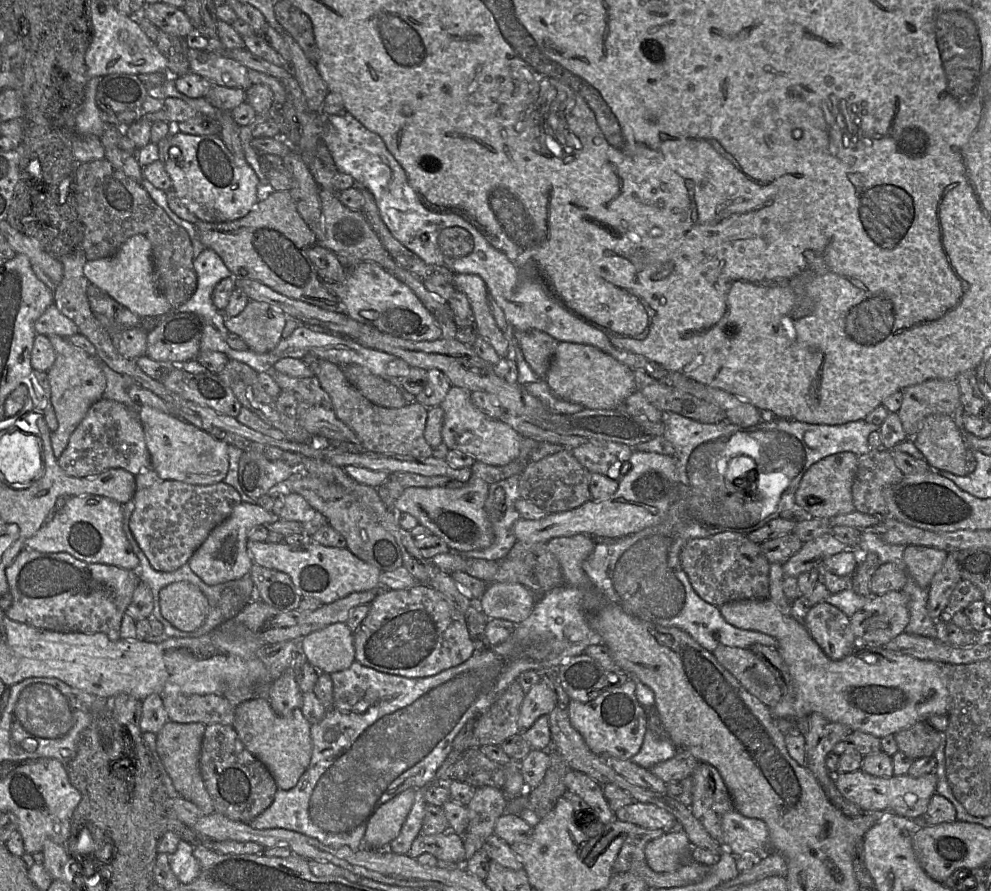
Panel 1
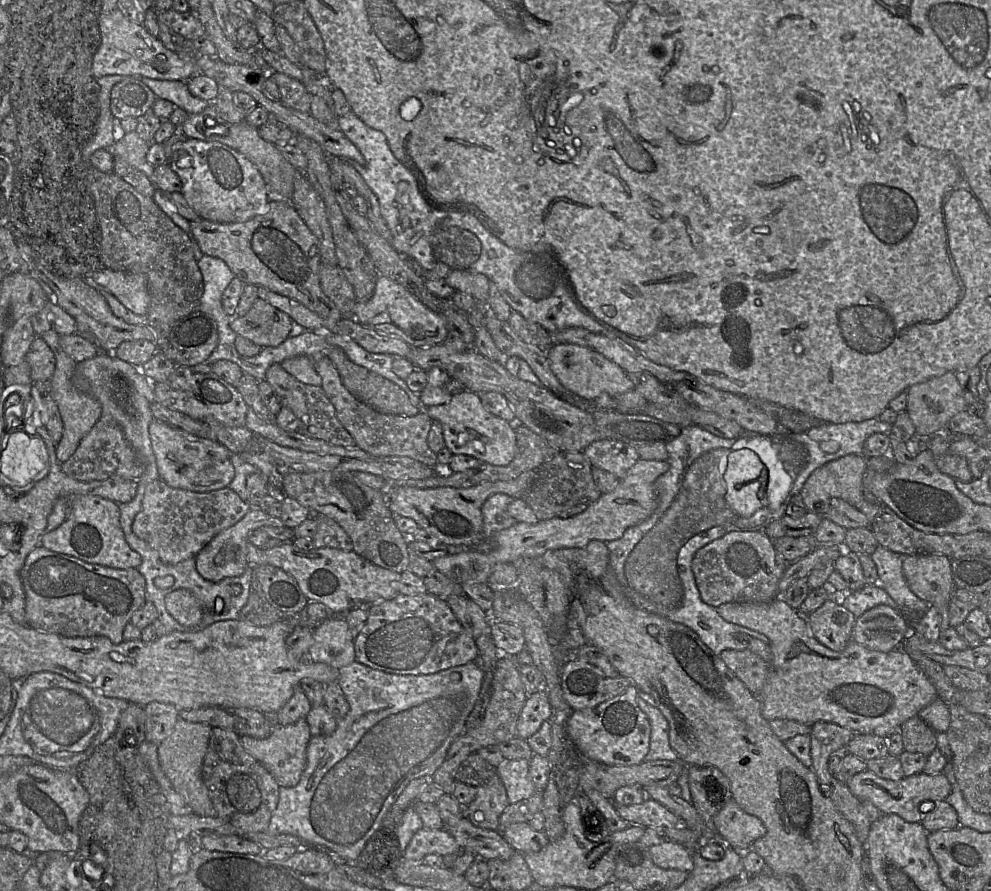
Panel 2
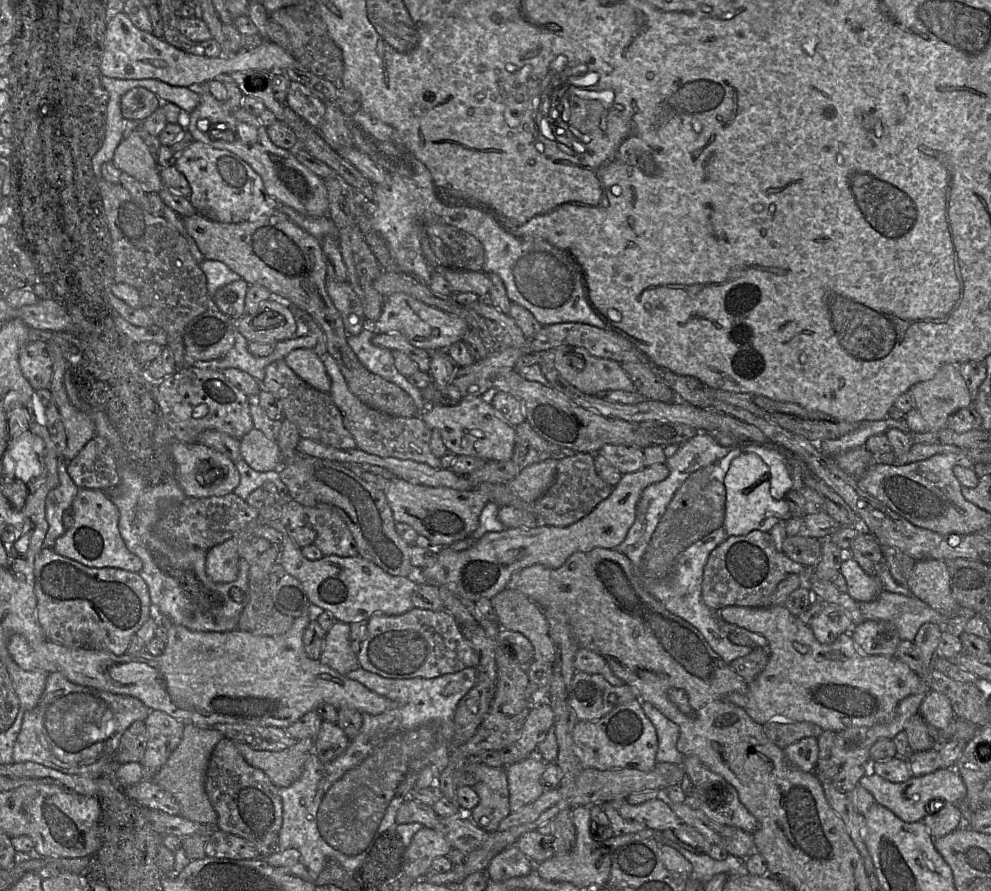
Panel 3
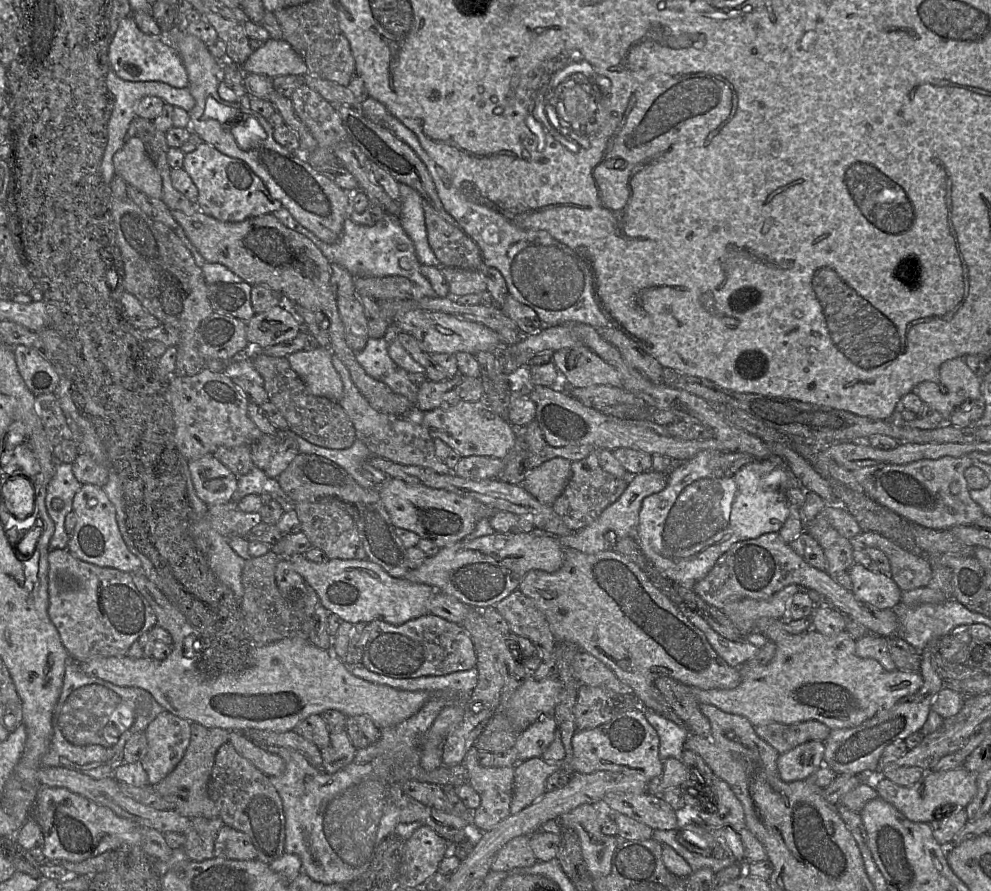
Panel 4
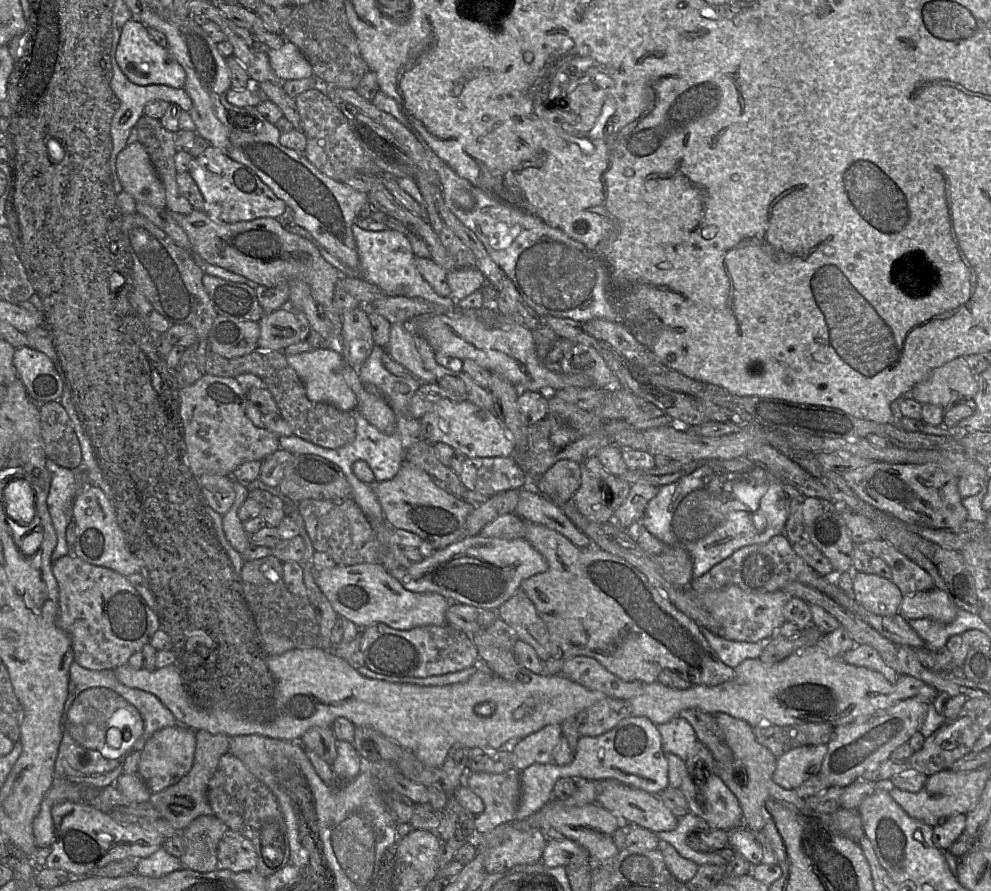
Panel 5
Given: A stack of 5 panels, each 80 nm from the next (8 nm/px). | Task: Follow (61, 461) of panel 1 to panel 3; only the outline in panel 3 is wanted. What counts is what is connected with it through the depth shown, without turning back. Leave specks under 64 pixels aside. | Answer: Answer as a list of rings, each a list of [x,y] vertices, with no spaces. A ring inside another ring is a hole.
[[[98,435],[75,458],[67,461],[67,472],[79,489],[110,490],[120,482],[113,448]]]

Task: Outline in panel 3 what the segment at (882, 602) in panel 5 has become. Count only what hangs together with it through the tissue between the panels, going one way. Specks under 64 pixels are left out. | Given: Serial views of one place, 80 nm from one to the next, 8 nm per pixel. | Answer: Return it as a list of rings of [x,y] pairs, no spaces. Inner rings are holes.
[[[845,551],[844,556],[840,574],[846,579],[847,594],[857,602],[869,602],[875,599],[883,591],[879,579],[865,573],[852,558],[850,551]]]

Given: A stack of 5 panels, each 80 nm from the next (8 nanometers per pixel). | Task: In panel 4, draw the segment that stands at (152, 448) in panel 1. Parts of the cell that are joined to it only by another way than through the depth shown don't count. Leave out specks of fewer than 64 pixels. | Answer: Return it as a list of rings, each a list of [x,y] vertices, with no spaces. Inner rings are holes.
[[[213,454],[188,463],[198,497],[207,505],[229,502],[236,496],[238,478]]]

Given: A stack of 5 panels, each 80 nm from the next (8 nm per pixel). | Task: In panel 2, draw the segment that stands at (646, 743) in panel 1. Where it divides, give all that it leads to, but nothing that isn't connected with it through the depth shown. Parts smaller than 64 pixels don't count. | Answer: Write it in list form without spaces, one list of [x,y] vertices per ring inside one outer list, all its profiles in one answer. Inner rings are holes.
[[[638,697],[637,703],[647,716],[651,726],[649,751],[644,762],[679,761],[678,755],[669,743],[669,724],[666,718],[657,707],[648,704],[640,697]]]

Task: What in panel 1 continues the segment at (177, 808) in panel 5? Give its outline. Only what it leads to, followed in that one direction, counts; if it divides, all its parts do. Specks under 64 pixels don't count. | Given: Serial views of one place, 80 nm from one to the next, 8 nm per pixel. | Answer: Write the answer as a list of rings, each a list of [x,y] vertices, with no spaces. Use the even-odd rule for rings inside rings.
[[[168,721],[157,734],[157,752],[175,789],[182,798],[194,803],[203,816],[215,813],[212,799],[200,771],[200,754],[206,726],[203,723]]]

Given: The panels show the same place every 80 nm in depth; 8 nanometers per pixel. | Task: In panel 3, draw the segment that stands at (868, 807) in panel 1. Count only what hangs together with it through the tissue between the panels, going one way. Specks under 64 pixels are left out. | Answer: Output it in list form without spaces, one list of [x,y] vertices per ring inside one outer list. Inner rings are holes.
[[[939,769],[938,771],[922,776],[913,776],[905,782],[893,783],[868,771],[859,780],[859,786],[869,791],[877,804],[892,811],[898,818],[907,823],[922,822],[928,815],[927,804],[932,800],[945,803],[959,804],[967,795],[967,788],[960,774],[954,769]]]

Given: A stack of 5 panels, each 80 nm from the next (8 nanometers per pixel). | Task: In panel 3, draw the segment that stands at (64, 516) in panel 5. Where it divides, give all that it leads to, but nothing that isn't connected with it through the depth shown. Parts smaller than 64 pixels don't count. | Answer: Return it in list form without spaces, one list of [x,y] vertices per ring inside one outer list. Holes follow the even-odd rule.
[[[60,459],[58,464],[59,483],[46,497],[46,519],[48,531],[44,540],[44,547],[52,548],[56,539],[66,531],[63,514],[71,508],[79,487],[67,472],[67,462]]]

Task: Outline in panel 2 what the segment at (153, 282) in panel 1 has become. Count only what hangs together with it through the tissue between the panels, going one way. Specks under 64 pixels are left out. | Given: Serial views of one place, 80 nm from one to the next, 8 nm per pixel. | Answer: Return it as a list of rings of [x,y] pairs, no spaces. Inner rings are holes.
[[[104,268],[93,272],[91,278],[95,283],[110,291],[133,313],[147,315],[150,295],[143,275]]]

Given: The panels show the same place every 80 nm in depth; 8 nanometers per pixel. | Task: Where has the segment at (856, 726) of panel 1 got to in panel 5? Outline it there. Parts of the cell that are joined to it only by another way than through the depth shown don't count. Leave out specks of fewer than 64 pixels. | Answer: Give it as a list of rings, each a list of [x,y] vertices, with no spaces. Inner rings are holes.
[[[840,625],[836,630],[825,633],[814,646],[798,649],[779,662],[766,664],[761,662],[759,658],[743,660],[734,669],[734,677],[727,682],[715,686],[691,685],[688,689],[680,690],[655,681],[646,684],[641,694],[622,700],[625,701],[627,717],[644,716],[655,725],[664,724],[679,717],[683,710],[698,709],[712,715],[726,713],[746,721],[752,727],[761,724],[788,726],[804,722],[829,723],[833,727],[837,727],[855,721],[867,720],[900,700],[919,694],[922,688],[927,686],[923,681],[909,675],[899,675],[895,683],[890,683],[877,671],[845,662],[843,655],[855,645],[856,643],[848,631]]]

